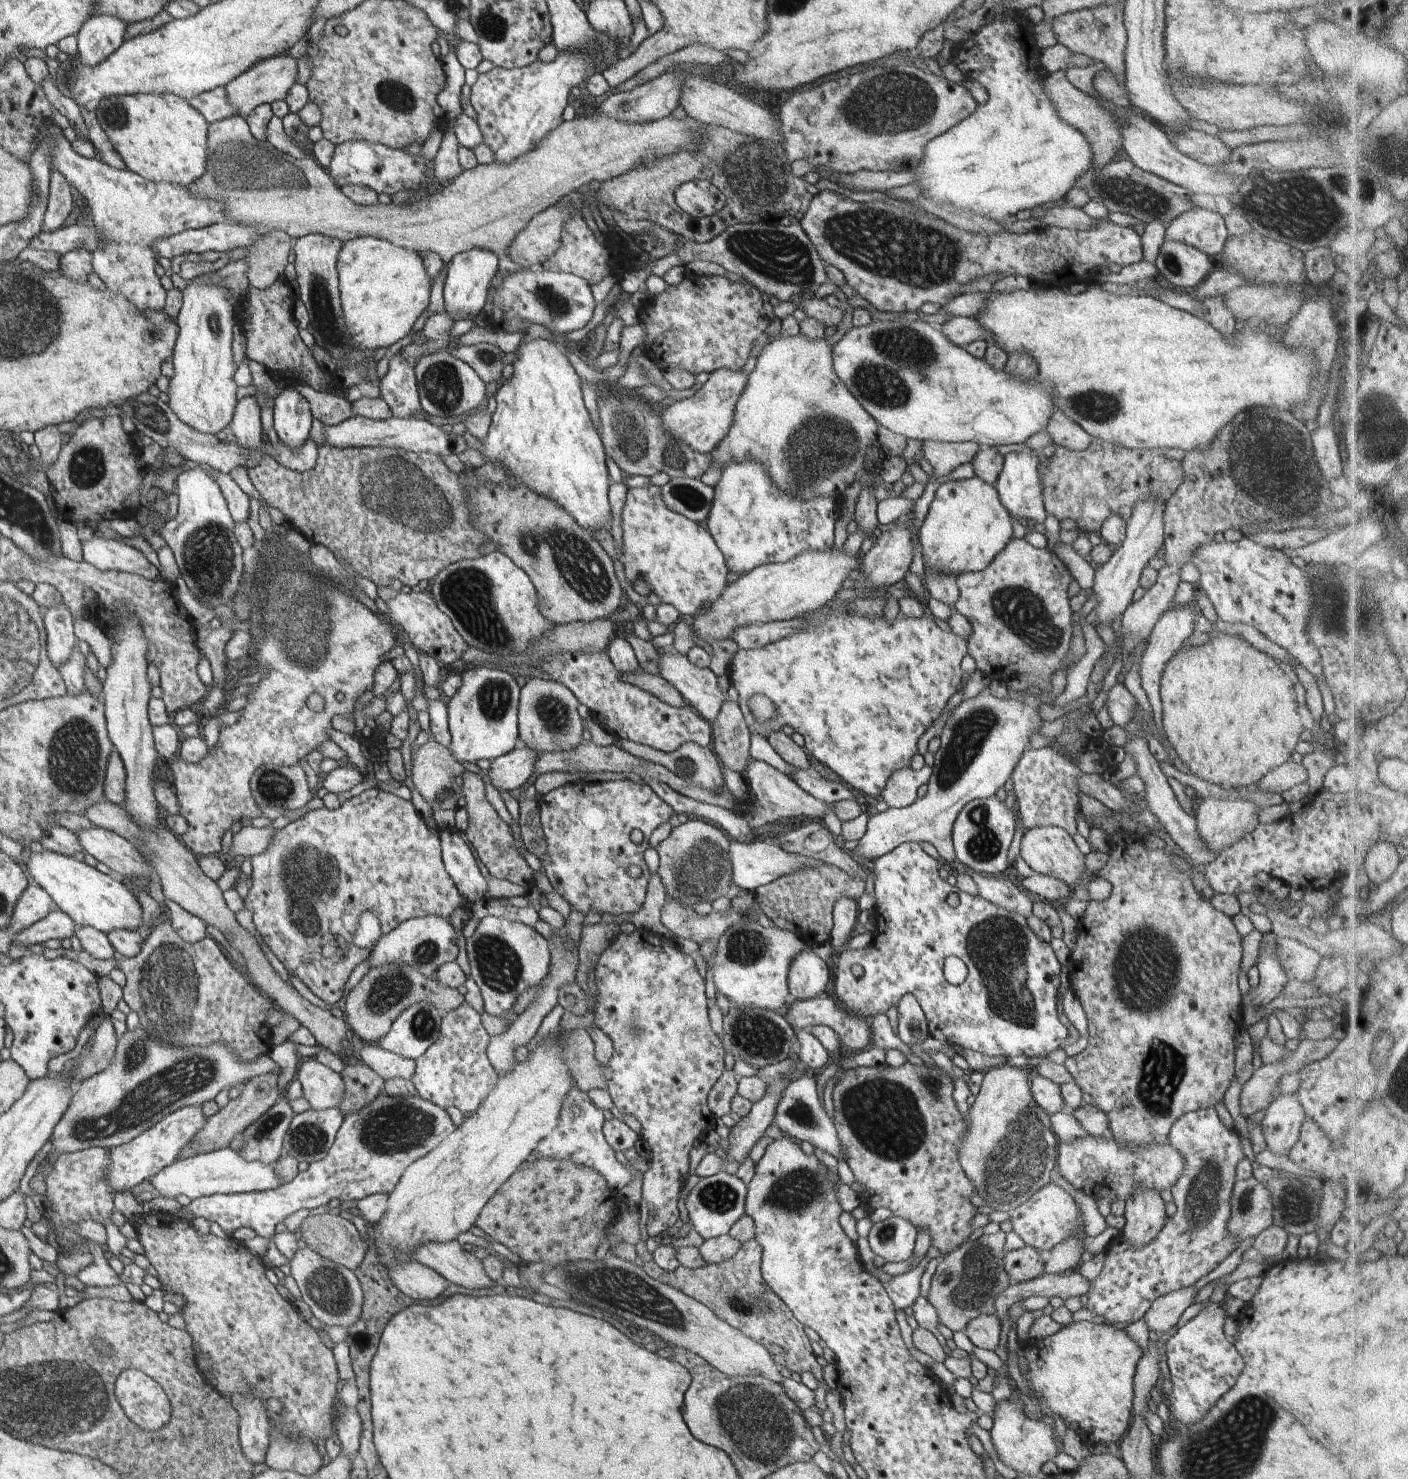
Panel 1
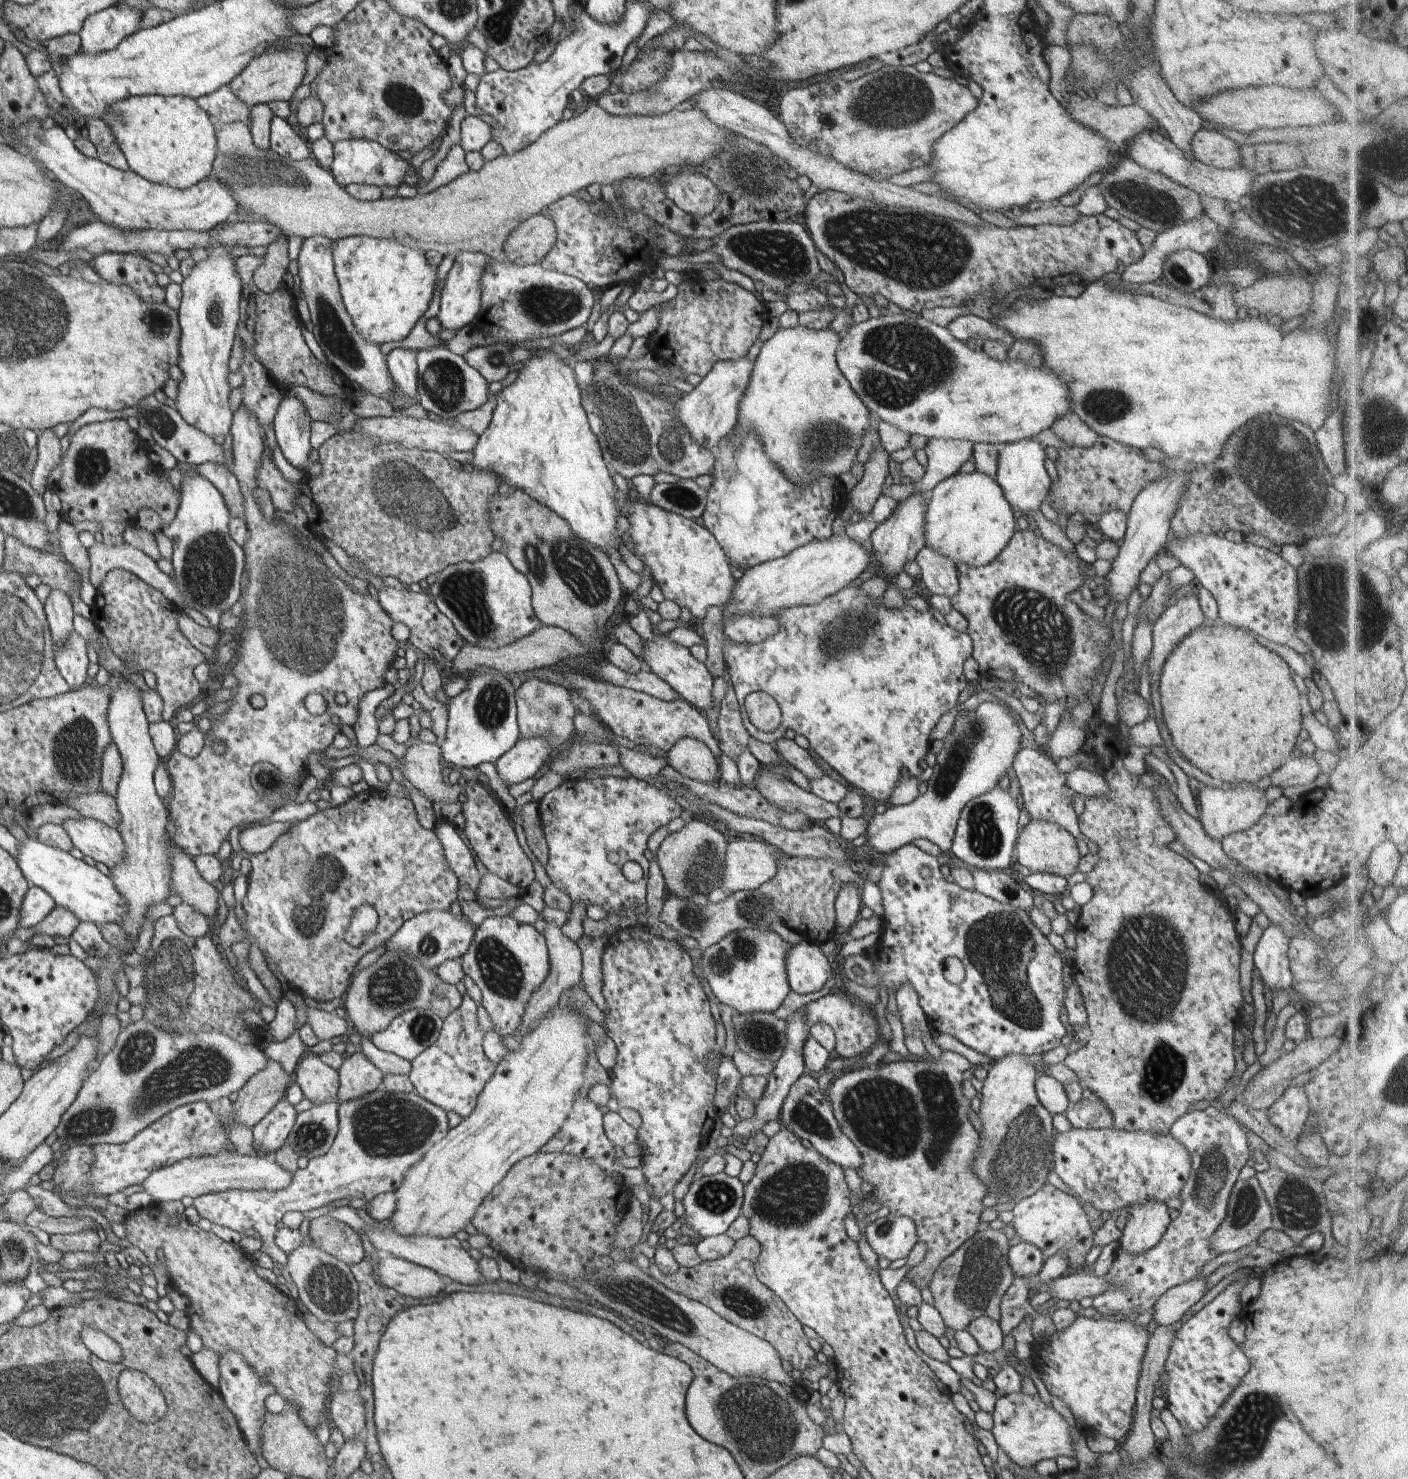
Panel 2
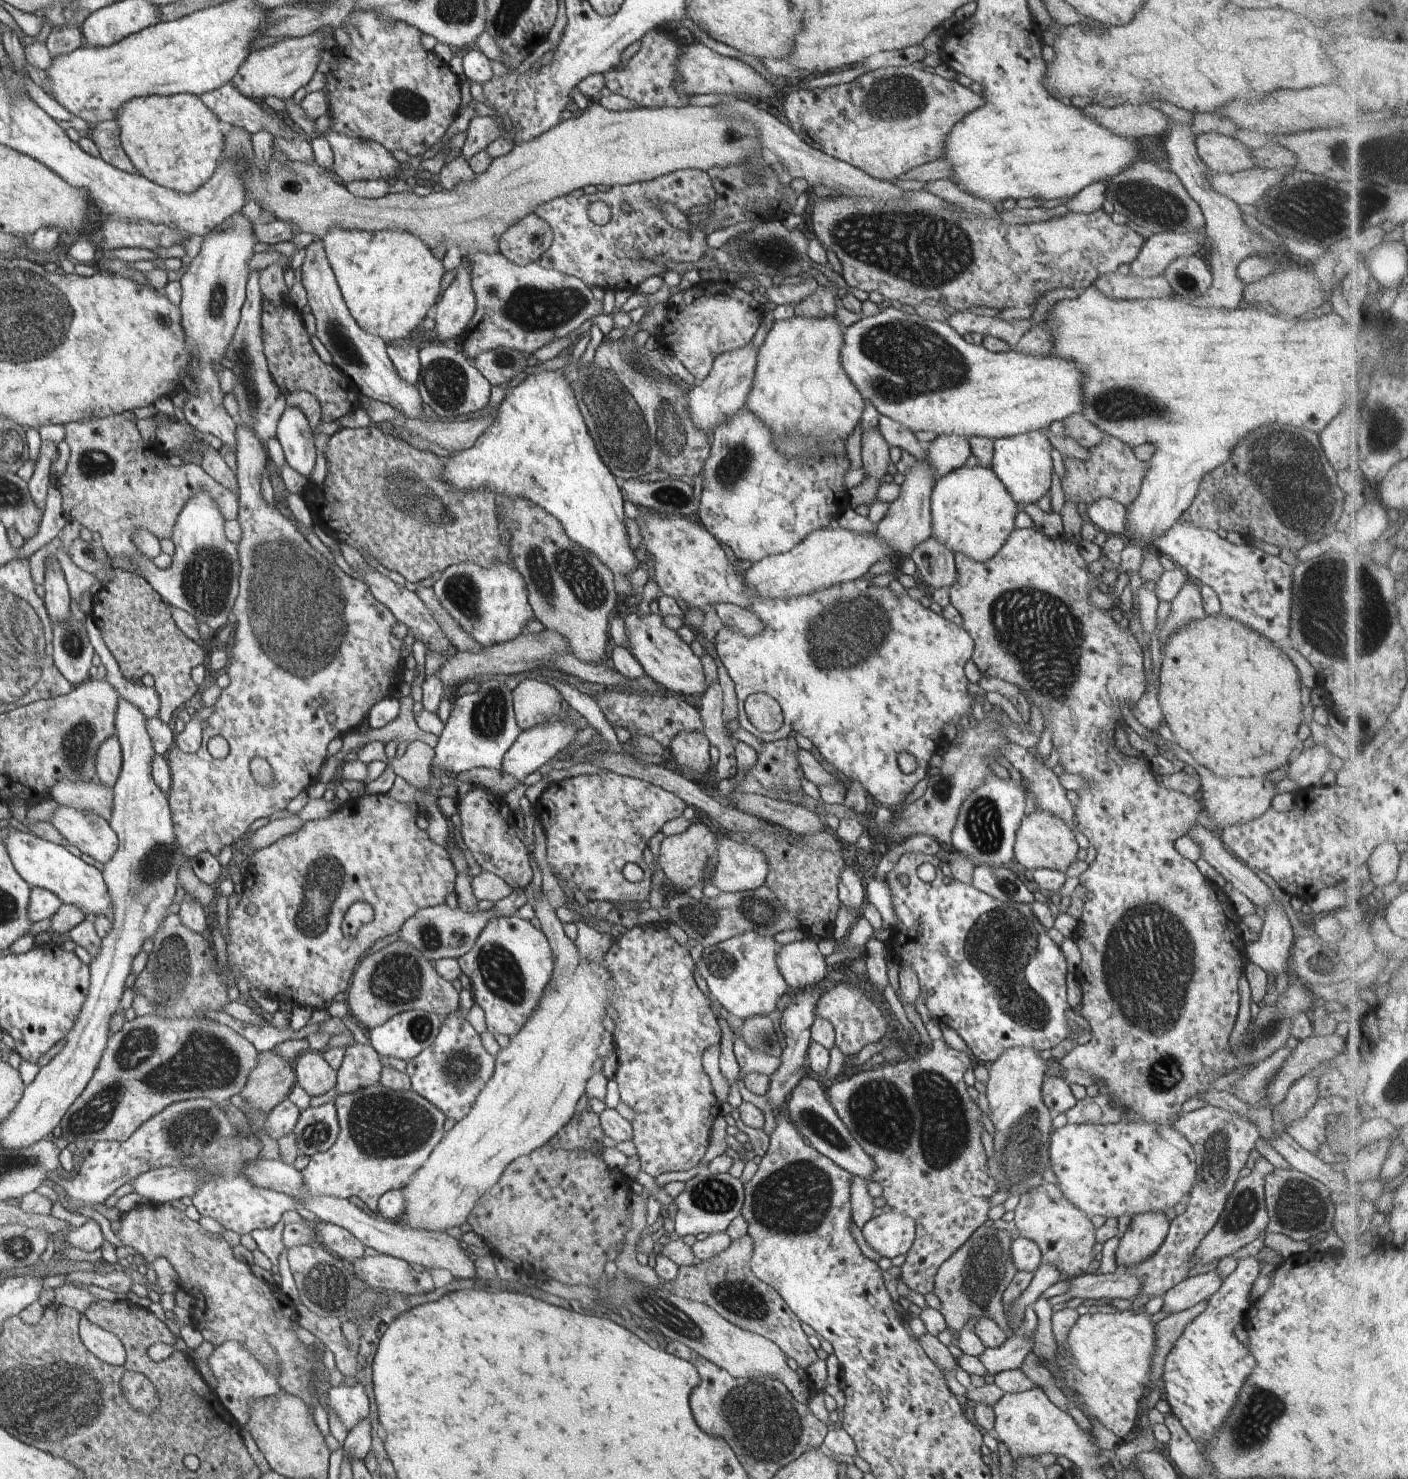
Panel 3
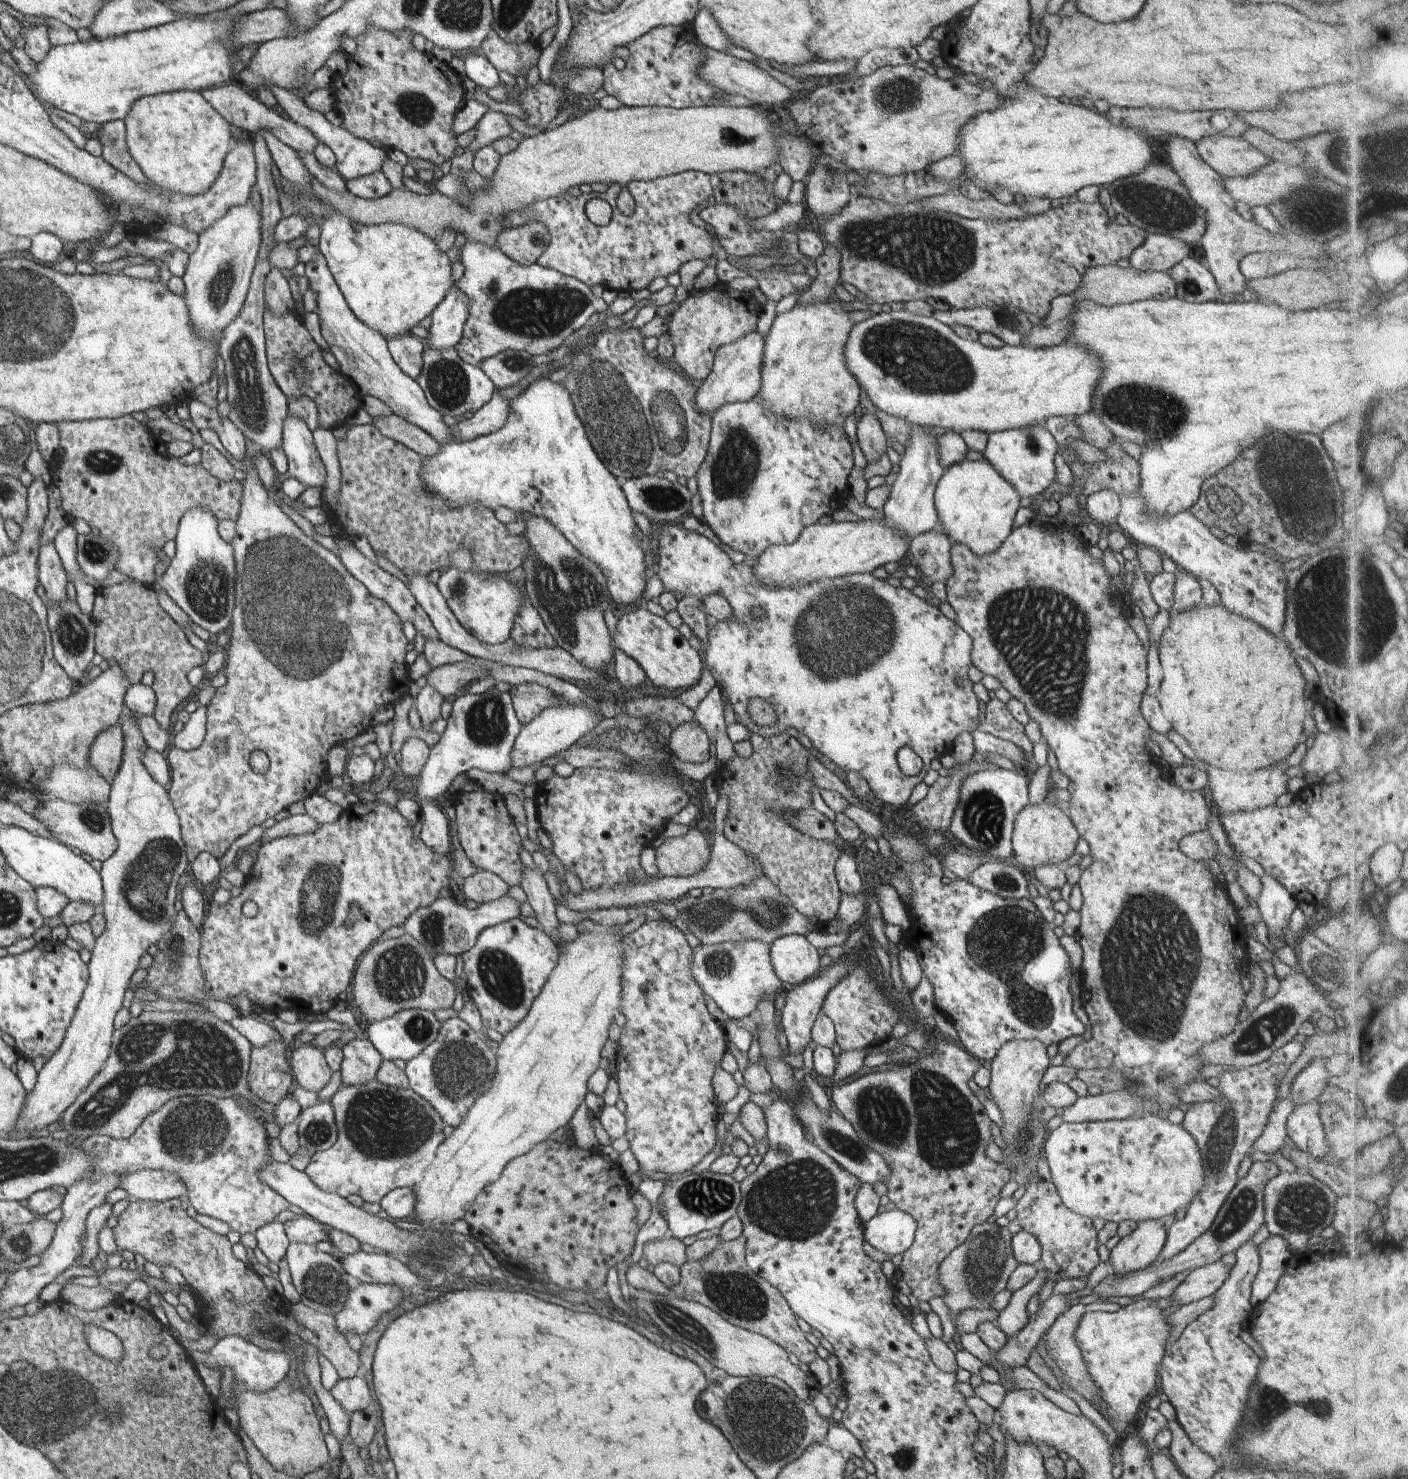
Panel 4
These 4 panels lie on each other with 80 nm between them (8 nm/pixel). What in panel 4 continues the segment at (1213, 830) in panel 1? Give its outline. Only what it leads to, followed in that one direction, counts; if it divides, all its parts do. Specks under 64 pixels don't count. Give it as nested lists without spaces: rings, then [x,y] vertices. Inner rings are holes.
[[[1282,761],[1277,765],[1258,770],[1258,772],[1238,772],[1237,774],[1222,772],[1216,768],[1204,767],[1208,775],[1208,788],[1212,790],[1213,801],[1217,806],[1220,818],[1238,811],[1253,811],[1254,809],[1274,805],[1276,799],[1288,791],[1287,782],[1289,777],[1284,775],[1284,771],[1288,766],[1287,762]]]

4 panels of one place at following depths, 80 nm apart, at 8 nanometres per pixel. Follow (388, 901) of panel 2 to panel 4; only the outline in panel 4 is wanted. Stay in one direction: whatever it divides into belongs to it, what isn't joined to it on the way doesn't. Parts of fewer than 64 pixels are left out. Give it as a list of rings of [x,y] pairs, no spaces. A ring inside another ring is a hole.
[[[383,801],[352,803],[349,807],[343,809],[335,822],[320,823],[313,833],[304,832],[302,835],[278,837],[274,840],[257,844],[256,851],[256,860],[248,875],[246,875],[242,893],[235,898],[231,898],[222,907],[219,907],[215,902],[213,902],[211,908],[208,907],[210,911],[208,911],[208,916],[204,917],[204,922],[201,926],[201,963],[206,975],[206,994],[208,994],[209,990],[210,998],[234,1002],[238,995],[246,995],[249,996],[252,1004],[255,1003],[264,1008],[266,1016],[270,1016],[272,1010],[276,1012],[292,1009],[297,1013],[305,1012],[312,1015],[324,1014],[326,1010],[332,1010],[332,1006],[336,1002],[336,996],[346,992],[348,986],[351,986],[350,980],[352,980],[352,974],[354,974],[354,968],[356,968],[356,960],[364,954],[364,950],[368,950],[370,944],[376,942],[388,928],[402,926],[414,911],[433,903],[442,888],[447,888],[448,890],[450,874],[452,874],[452,864],[450,864],[448,856],[428,848],[420,837],[414,838],[414,832],[412,832],[412,826],[408,824],[408,820],[398,812],[396,807],[389,806]],[[248,900],[258,906],[258,914],[253,918],[248,918],[242,912],[242,906]],[[353,904],[357,904],[362,909],[363,915],[357,921],[348,925],[347,916]]]

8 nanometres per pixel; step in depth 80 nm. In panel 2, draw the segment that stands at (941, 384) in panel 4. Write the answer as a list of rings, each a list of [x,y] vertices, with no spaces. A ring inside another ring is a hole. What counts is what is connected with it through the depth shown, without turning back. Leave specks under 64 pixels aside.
[[[911,311],[900,314],[885,312],[878,318],[854,323],[848,332],[842,334],[836,357],[840,372],[868,411],[910,436],[918,434],[929,439],[959,439],[999,445],[1033,438],[1051,429],[1060,416],[1071,412],[1066,384],[1046,364],[1032,368],[1017,358],[990,358],[984,350],[975,351],[954,338],[948,328],[928,322]]]

